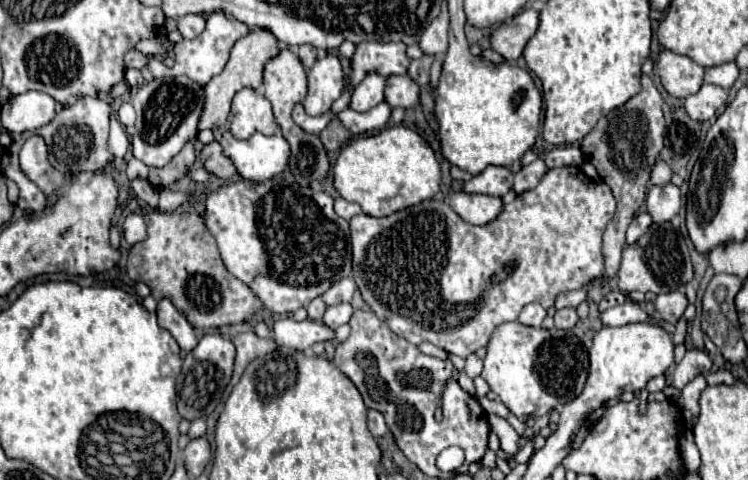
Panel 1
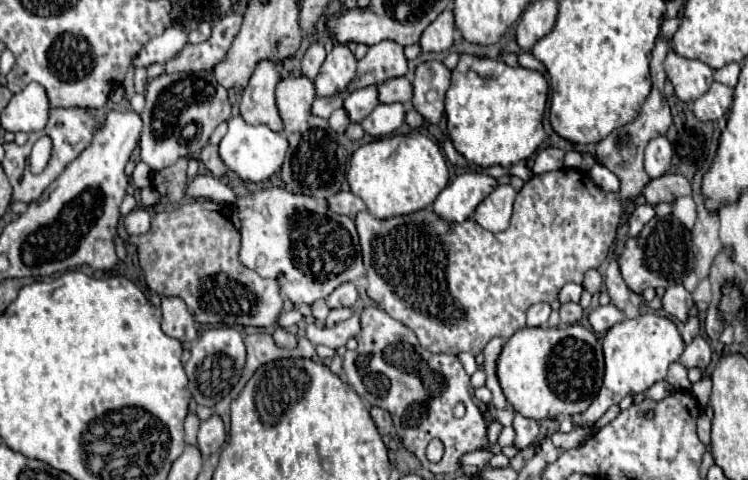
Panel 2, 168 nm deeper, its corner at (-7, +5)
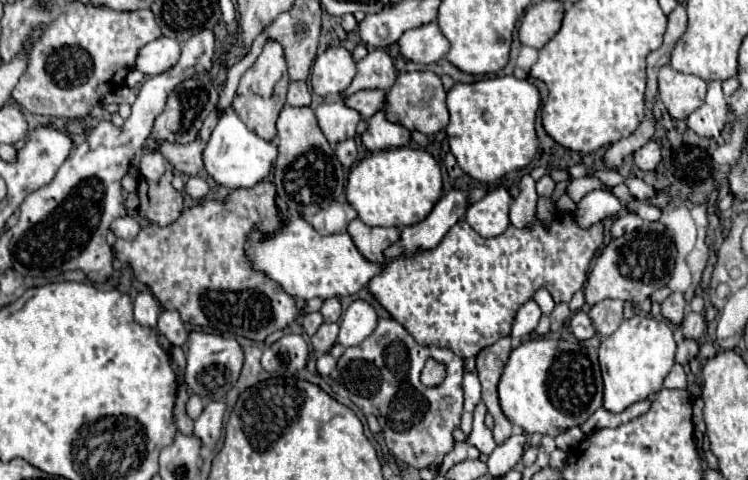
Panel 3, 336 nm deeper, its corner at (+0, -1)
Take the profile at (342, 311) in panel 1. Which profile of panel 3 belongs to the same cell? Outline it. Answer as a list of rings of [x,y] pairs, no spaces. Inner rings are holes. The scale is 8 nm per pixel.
[[[322,323],[320,329],[316,331],[316,335],[312,335],[310,343],[316,353],[330,353],[330,349],[336,343],[336,337],[338,337],[338,325],[336,323]]]

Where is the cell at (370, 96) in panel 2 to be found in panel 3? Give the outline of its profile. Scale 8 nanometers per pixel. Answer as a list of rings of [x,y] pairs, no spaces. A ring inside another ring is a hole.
[[[320,103],[314,111],[316,121],[330,145],[356,135],[356,125],[362,119],[358,111],[346,107],[344,103]]]

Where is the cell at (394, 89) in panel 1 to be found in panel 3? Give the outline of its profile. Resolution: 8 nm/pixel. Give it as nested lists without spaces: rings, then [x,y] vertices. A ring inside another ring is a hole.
[[[366,89],[366,91],[358,91],[350,97],[342,97],[344,105],[348,105],[350,109],[358,111],[362,117],[370,119],[374,113],[378,113],[382,109],[382,97],[386,97],[384,91],[380,89]]]

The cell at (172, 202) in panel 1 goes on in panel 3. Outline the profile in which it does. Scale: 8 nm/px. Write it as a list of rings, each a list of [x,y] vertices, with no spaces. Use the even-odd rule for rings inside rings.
[[[190,177],[190,179],[186,181],[186,193],[188,193],[190,197],[194,197],[196,201],[204,199],[204,197],[208,195],[208,191],[210,191],[210,187],[208,187],[208,183],[206,183],[202,177]]]

